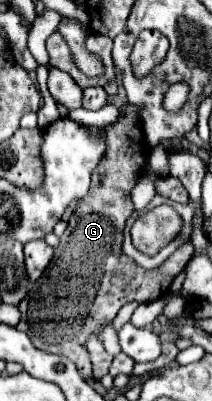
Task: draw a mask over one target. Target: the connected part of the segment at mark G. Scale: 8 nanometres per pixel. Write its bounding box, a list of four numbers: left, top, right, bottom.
[16,104,194,380]

